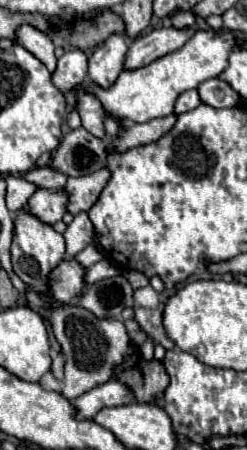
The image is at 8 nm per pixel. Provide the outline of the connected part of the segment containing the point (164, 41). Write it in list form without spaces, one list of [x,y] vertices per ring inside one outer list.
[[[170,26],[170,28],[152,30],[150,34],[136,38],[134,42],[130,42],[124,68],[132,70],[136,66],[144,66],[156,58],[162,58],[170,52],[180,50],[192,38],[194,32],[196,30],[192,26],[186,26],[186,28]]]

